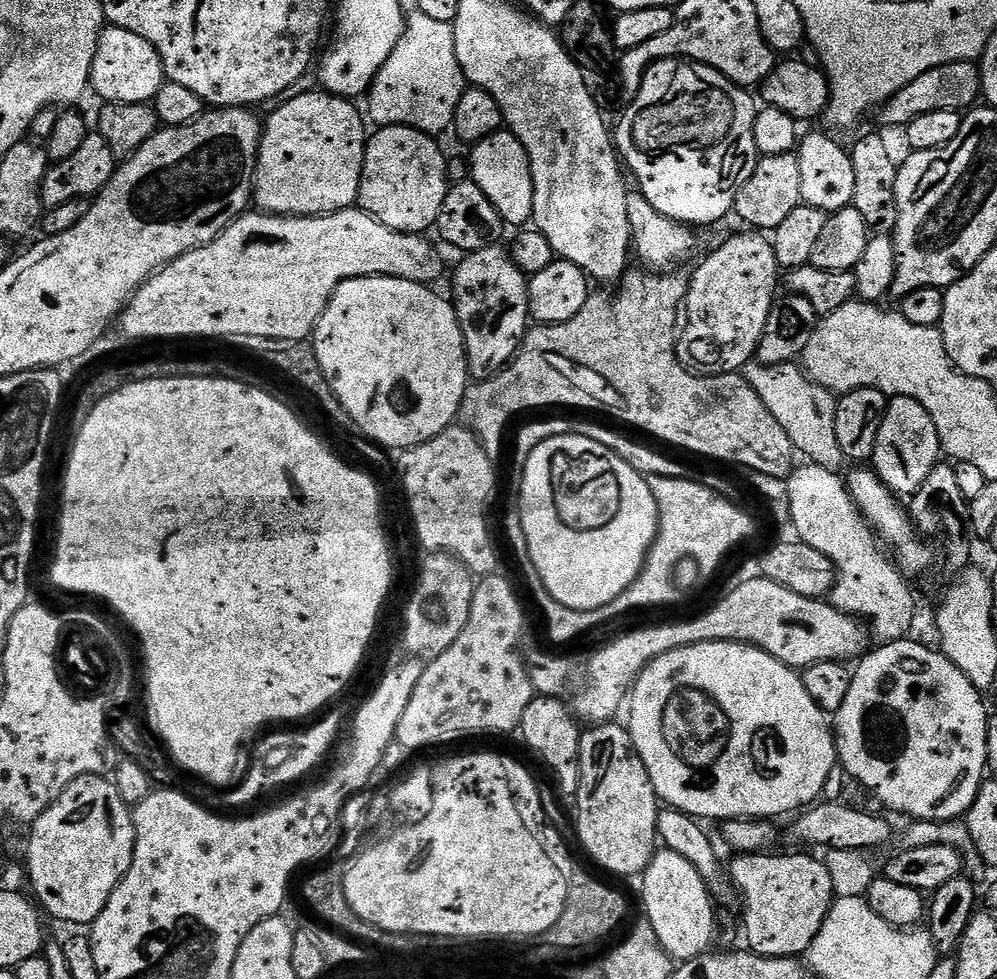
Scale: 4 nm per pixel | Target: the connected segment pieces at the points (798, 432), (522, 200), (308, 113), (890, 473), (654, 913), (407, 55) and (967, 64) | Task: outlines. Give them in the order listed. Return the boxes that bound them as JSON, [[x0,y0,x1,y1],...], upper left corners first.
[[742,360,846,472],[470,130,534,225],[254,90,366,216],[870,396,942,498],[640,850,717,961],[366,10,468,134],[878,60,981,129]]

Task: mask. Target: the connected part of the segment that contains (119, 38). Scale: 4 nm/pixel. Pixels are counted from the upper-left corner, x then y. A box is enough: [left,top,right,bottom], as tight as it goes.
[91,27,166,104]

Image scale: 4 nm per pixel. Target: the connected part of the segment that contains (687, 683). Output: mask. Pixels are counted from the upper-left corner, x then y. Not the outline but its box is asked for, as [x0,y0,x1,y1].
[627,640,838,821]

